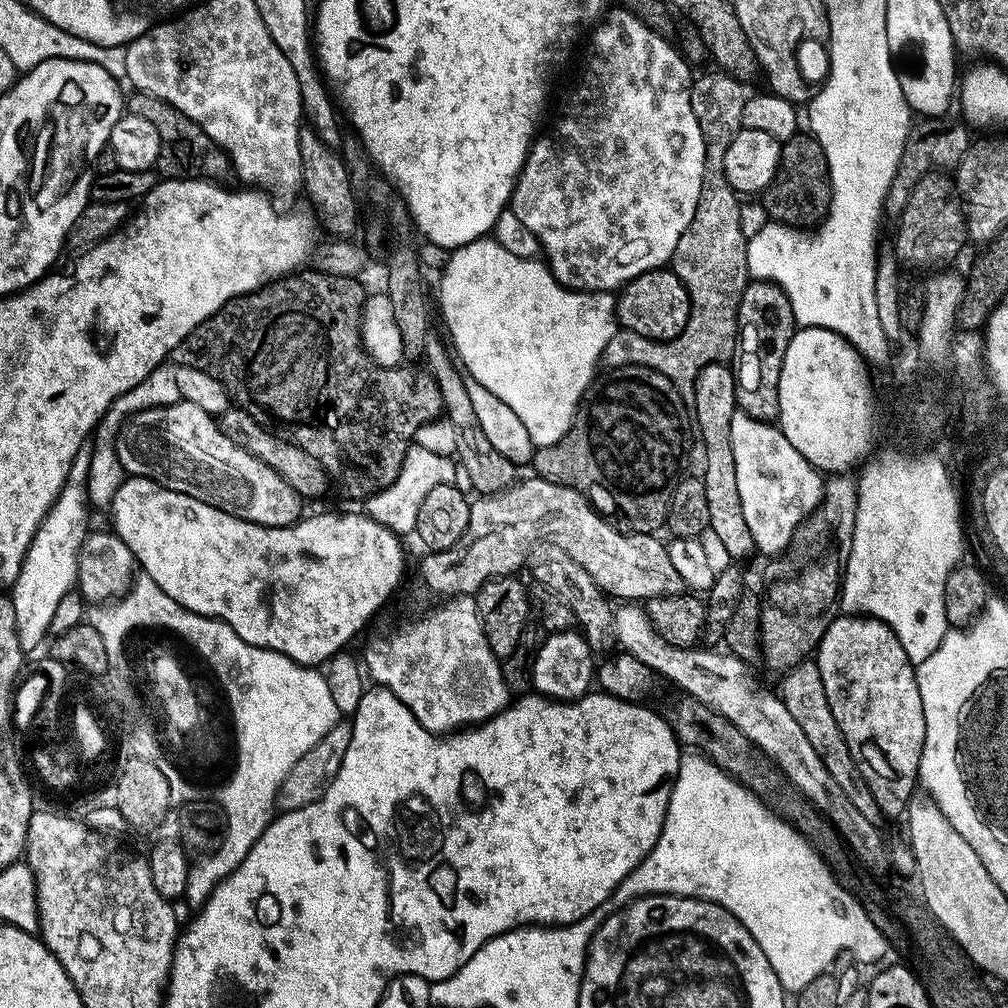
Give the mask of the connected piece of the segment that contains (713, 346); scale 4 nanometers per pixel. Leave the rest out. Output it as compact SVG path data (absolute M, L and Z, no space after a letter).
M711 70L705 76L697 75L692 82L692 93L690 94L690 102L694 106L694 118L698 118L698 126L702 130L702 138L706 142L706 170L704 171L704 177L702 178L702 194L698 198L698 210L694 210L694 218L690 222L690 226L686 226L686 234L682 234L682 238L678 238L678 246L674 250L670 261L671 271L676 273L678 279L680 279L686 286L688 291L688 301L690 302L690 314L688 315L688 321L686 326L682 330L682 334L678 334L673 340L667 342L662 340L651 340L645 336L634 336L629 335L627 337L628 341L624 341L623 338L617 338L612 341L607 352L604 353L602 360L606 365L616 364L615 366L627 366L629 364L638 364L646 368L653 368L658 370L662 374L666 374L666 378L670 378L674 383L676 383L677 388L684 390L689 386L695 384L696 376L701 372L706 366L711 364L723 364L725 362L731 361L733 357L737 355L738 352L738 329L736 326L736 319L738 318L738 306L742 302L742 294L746 290L746 286L750 283L750 277L748 274L748 263L746 262L746 250L748 249L748 242L746 239L746 231L740 225L740 204L738 201L738 194L730 186L730 182L726 178L724 173L724 159L726 158L726 149L730 146L730 142L734 138L734 134L739 132L742 122L742 106L746 99L746 91L744 92L745 85L741 81L737 80L734 76L729 76L720 70Z

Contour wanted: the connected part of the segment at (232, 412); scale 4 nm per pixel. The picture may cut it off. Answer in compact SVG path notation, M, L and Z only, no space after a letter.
M229 406L227 410L220 413L218 424L225 435L234 440L239 448L244 448L250 454L254 454L254 458L266 462L266 466L270 466L282 478L286 478L288 485L295 492L300 493L301 497L322 495L327 490L328 484L330 485L330 477L321 468L319 462L310 458L310 454L302 451L299 444L289 442L287 439L284 441L282 437L275 436L270 429L263 428L252 415L251 411L245 410L243 407Z

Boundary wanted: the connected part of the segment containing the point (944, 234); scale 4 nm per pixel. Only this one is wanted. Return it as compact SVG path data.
M933 174L930 176L923 176L918 182L918 186L914 186L914 190L910 194L910 198L906 202L906 206L902 210L902 214L898 218L898 224L900 224L900 229L896 232L896 246L894 246L894 253L896 259L899 261L901 265L906 269L908 268L932 268L928 270L936 270L939 269L941 266L939 264L948 264L951 262L952 259L955 258L956 255L960 252L960 247L963 244L966 244L966 225L964 222L964 210L961 204L961 201L958 199L958 193L954 187L953 181L951 179L948 180L946 177L947 175L944 174Z

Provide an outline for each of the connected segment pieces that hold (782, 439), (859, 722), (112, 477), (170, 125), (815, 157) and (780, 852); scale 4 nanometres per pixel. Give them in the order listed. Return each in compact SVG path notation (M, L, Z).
M737 409L730 422L730 440L734 447L734 464L737 471L738 496L742 501L742 514L746 526L754 537L757 551L767 557L781 555L792 541L797 526L817 508L824 496L823 475L812 464L802 458L794 449L783 431L773 423L750 419L749 415Z
M840 614L820 639L814 653L814 661L821 671L827 701L838 728L849 746L850 754L868 784L874 801L885 817L905 815L908 801L918 786L920 759L926 736L926 714L922 710L922 694L918 694L916 665L906 658L902 642L890 630L890 626L872 616Z
M168 366L158 367L138 386L119 396L106 410L106 414L96 425L94 433L94 441L96 440L100 448L94 449L93 441L90 440L79 447L78 454L71 463L66 482L56 496L54 504L48 509L46 518L35 532L27 550L27 557L23 560L22 570L10 589L10 599L16 615L16 633L21 648L31 650L45 643L55 608L75 587L77 555L90 530L88 496L98 507L107 509L111 505L114 494L126 479L125 470L120 465L120 459L116 456L113 447L121 424L136 412L157 408L163 404L176 404L180 399L175 371L171 367L168 369Z
M133 91L126 100L126 112L129 116L151 117L152 112L161 108L160 116L156 120L156 129L160 139L160 158L158 161L158 172L161 177L169 180L187 180L189 177L200 177L213 182L224 182L230 176L230 161L228 155L219 148L186 114L182 114L176 108L165 106L164 100L157 96L151 96L148 92Z
M797 134L783 141L780 146L780 165L776 177L762 193L764 208L769 212L771 219L778 224L788 224L792 228L801 230L811 229L819 225L828 215L828 206L832 203L832 181L828 179L828 163L822 146L816 137L811 134Z
M699 754L693 755L691 758L693 760L684 758L680 761L680 769L672 787L666 818L658 842L652 847L650 854L646 854L644 861L612 893L611 903L616 906L626 906L638 896L694 896L698 900L709 900L711 904L721 904L723 908L734 914L734 918L738 918L738 922L742 922L742 926L746 926L746 930L750 930L750 934L758 942L758 946L762 946L762 954L766 954L774 974L778 974L778 982L788 994L800 992L802 986L806 986L806 982L814 982L814 978L818 978L818 974L826 971L836 957L843 952L847 953L853 961L861 960L864 964L872 964L875 960L882 959L884 951L890 948L889 941L885 940L884 934L878 930L878 926L874 926L874 922L870 922L864 907L837 882L835 876L832 875L832 869L825 864L824 857L816 851L815 847L795 831L791 824L785 822L771 808L765 806L757 796L743 788L737 780L727 776L718 766L714 766L714 762L710 762L705 756Z

